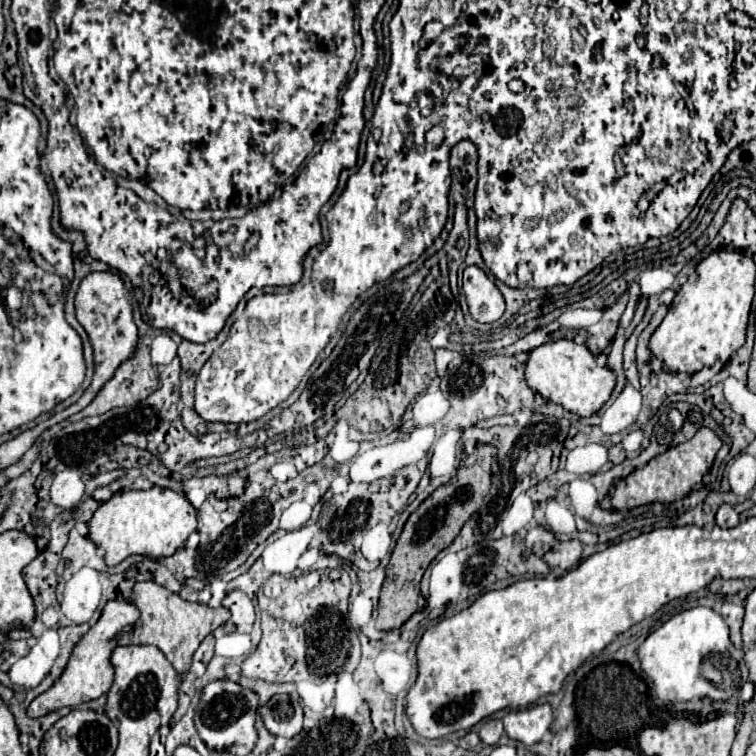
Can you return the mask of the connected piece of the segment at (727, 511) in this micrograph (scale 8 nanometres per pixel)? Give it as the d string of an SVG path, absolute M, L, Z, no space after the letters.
M722 504L720 510L716 512L716 524L720 528L734 528L738 522L740 522L738 512L730 504Z

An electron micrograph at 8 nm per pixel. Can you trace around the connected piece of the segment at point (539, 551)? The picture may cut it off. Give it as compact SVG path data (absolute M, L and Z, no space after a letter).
M542 526L532 528L532 530L528 532L528 536L526 536L526 548L528 548L530 552L534 552L536 556L544 556L544 554L554 546L554 542L556 542L554 534L552 534L550 530L542 528Z

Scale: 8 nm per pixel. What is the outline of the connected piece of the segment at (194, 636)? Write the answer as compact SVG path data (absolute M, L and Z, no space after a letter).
M148 580L148 582L136 582L133 587L131 601L138 606L140 618L138 618L138 628L140 628L140 644L154 644L158 646L166 658L172 662L178 674L188 672L192 664L192 654L200 646L200 642L218 626L222 626L230 618L230 610L220 606L220 608L210 608L206 604L198 602L188 602L182 600L178 594L168 592L164 586Z

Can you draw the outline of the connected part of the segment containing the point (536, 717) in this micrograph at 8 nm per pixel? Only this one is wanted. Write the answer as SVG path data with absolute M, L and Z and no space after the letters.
M536 704L518 712L508 712L504 716L504 730L512 740L522 744L538 744L554 722L554 712L550 704Z

